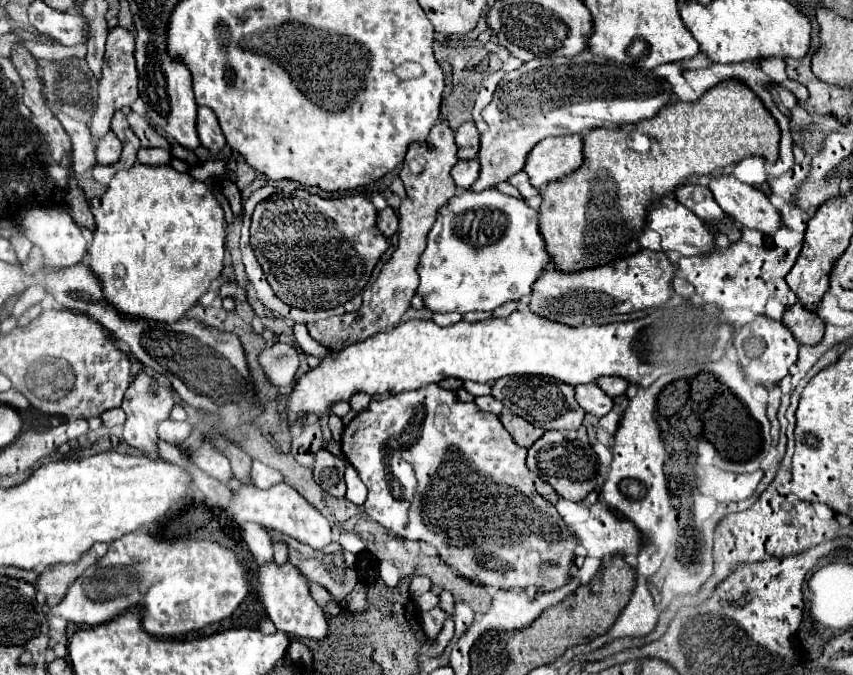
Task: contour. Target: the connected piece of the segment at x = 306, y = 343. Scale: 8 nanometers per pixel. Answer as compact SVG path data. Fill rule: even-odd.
M295 324L295 340L297 340L297 344L299 344L299 348L303 350L305 356L315 356L317 360L325 360L327 356L333 354L333 352L325 350L325 346L317 344L317 342L309 336L305 324Z

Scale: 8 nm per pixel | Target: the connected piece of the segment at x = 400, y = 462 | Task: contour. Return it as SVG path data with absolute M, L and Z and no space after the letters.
M429 384L429 386L423 386L421 390L411 390L411 392L405 392L405 394L389 394L389 396L385 396L379 402L371 400L367 410L359 412L351 421L343 430L341 452L353 464L353 468L359 474L359 478L367 487L368 495L363 507L365 512L369 514L369 518L373 518L375 522L385 526L389 532L393 532L397 536L405 536L409 540L423 540L423 542L429 542L429 544L433 544L433 538L435 543L440 543L441 541L441 550L439 550L441 558L449 566L459 570L463 576L475 578L481 584L491 584L491 586L499 586L499 588L525 588L525 586L533 584L539 590L555 590L555 588L561 588L567 582L567 578L569 578L567 570L569 570L569 566L573 566L573 556L575 556L573 550L577 546L577 540L567 530L567 526L563 524L563 520L557 514L555 506L549 504L545 498L541 498L537 494L537 490L533 486L535 478L533 478L531 470L525 466L527 448L521 448L521 446L515 444L515 440L501 426L501 422L499 422L499 418L495 414L483 412L475 402L471 402L471 404L461 402L455 396L455 392L451 392L451 390L443 390L437 384Z

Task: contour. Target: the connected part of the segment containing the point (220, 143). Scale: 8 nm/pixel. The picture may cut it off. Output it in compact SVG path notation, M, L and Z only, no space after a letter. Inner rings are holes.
M199 108L197 114L197 132L199 132L199 140L203 146L207 146L209 150L221 150L225 146L225 136L219 128L217 116L207 108Z

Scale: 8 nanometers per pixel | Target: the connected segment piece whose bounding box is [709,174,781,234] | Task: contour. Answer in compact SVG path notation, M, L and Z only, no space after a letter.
M733 174L711 178L709 190L717 204L743 228L773 234L781 226L781 216L771 206L767 194L755 186L743 184Z

